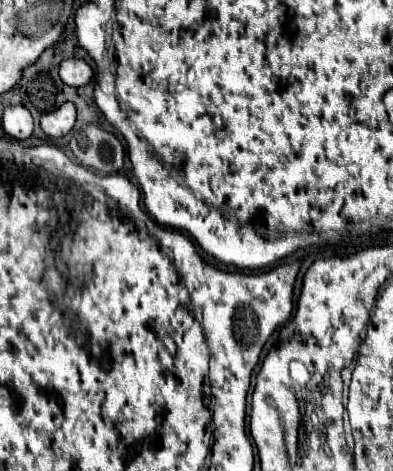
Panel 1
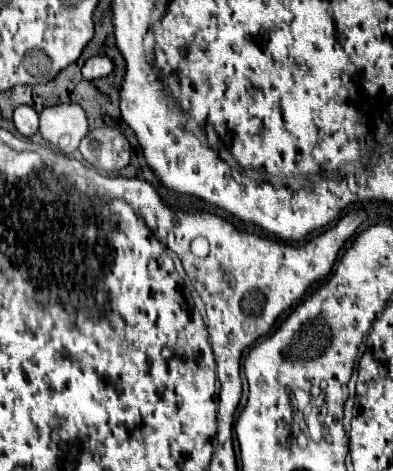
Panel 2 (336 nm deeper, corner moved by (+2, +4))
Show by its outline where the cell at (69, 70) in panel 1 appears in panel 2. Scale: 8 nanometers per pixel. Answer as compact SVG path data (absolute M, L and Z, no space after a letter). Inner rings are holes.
M93 56L85 62L83 66L83 78L85 80L95 80L95 78L105 78L115 70L115 64L107 56Z

